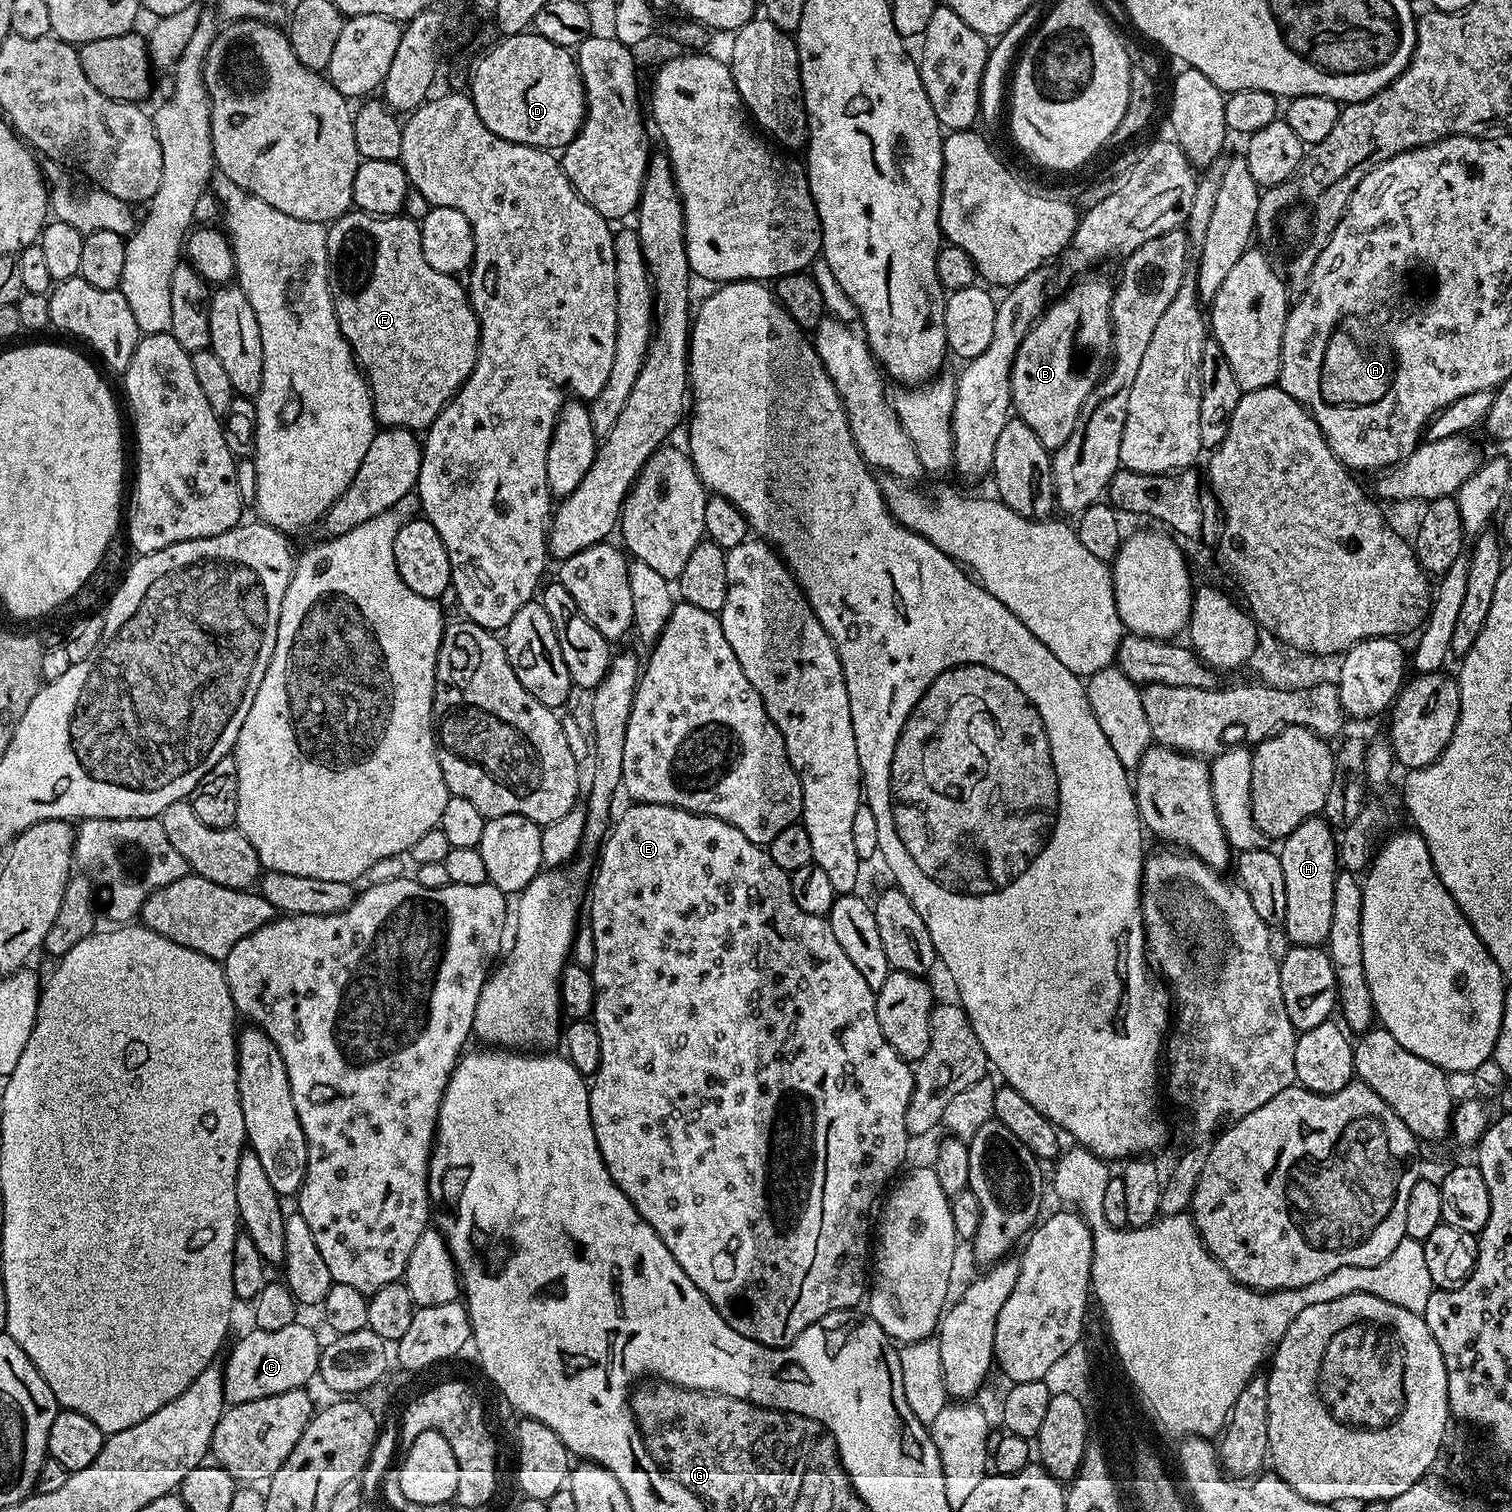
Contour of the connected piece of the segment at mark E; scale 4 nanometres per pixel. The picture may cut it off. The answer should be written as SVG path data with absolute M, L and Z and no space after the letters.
M629 803L629 808L615 817L610 831L604 837L603 845L598 853L598 863L591 877L592 884L592 952L596 957L590 963L592 981L596 987L594 998L594 1010L591 1019L594 1021L601 1042L600 1066L591 1077L588 1089L588 1101L590 1102L590 1118L594 1138L598 1142L598 1150L604 1159L606 1170L610 1170L610 1178L620 1187L622 1194L630 1198L634 1210L645 1220L662 1238L666 1250L674 1254L674 1262L686 1270L686 1278L702 1290L704 1297L718 1310L727 1324L738 1334L750 1338L754 1342L764 1344L768 1348L785 1348L792 1344L806 1326L826 1318L831 1312L846 1312L857 1307L856 1304L865 1299L866 1289L870 1284L870 1249L874 1244L874 1209L881 1199L882 1193L889 1187L888 1179L899 1170L908 1156L908 1143L910 1137L906 1130L906 1106L910 1102L912 1093L913 1065L904 1060L882 1038L882 1026L878 1026L878 1014L876 1013L876 992L870 986L866 986L862 974L850 963L850 958L838 946L838 938L834 938L834 930L830 930L827 919L814 914L806 914L806 910L798 910L798 902L794 902L794 894L790 894L789 873L774 866L774 858L761 845L750 842L742 830L734 830L730 822L722 822L713 816L694 814L690 810L682 810L665 804L638 804Z

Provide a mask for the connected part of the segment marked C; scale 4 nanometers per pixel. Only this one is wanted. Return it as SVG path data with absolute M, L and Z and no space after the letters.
M297 1322L285 1326L283 1330L262 1330L253 1327L232 1348L232 1354L228 1362L223 1363L225 1401L229 1405L241 1404L242 1402L254 1402L254 1398L270 1398L270 1394L282 1394L286 1390L304 1388L307 1380L317 1375L320 1370L320 1349L322 1340L316 1337L312 1328L307 1328L303 1322Z

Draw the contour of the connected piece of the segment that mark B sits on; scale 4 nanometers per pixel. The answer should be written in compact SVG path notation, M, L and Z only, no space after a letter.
M1088 274L1064 297L1053 299L1022 338L1012 367L1015 415L1038 434L1042 446L1055 450L1070 438L1086 398L1096 389L1106 368L1112 342L1113 281Z

